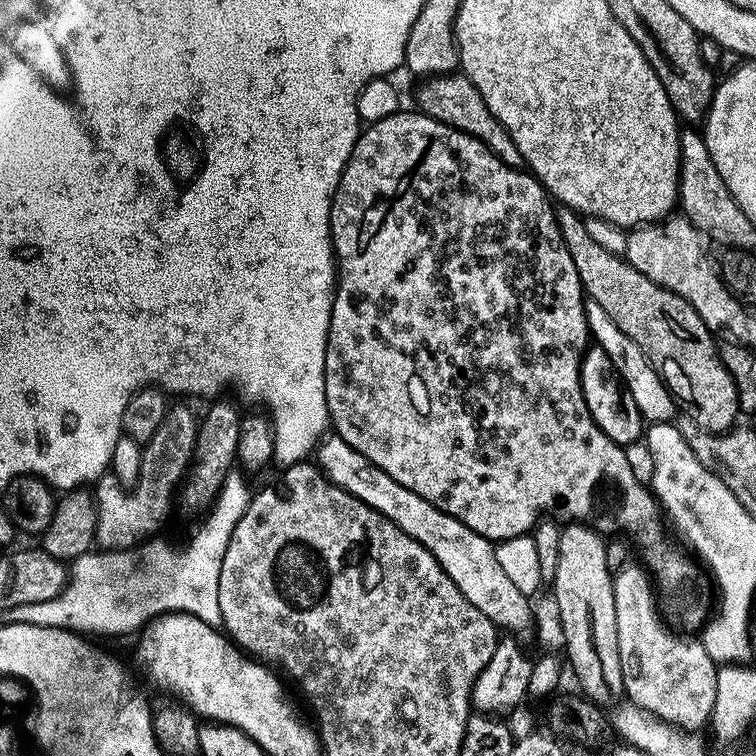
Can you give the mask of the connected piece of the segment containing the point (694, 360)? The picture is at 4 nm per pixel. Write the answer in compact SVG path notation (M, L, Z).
M561 207L556 221L570 250L570 258L574 258L574 266L578 266L587 299L609 314L614 325L638 346L686 416L694 420L696 427L715 434L729 433L736 428L736 419L742 416L738 386L734 378L730 378L730 370L722 366L717 337L700 317L696 305L650 282L650 278L638 274L623 255L615 256L606 245L599 244L573 208Z

